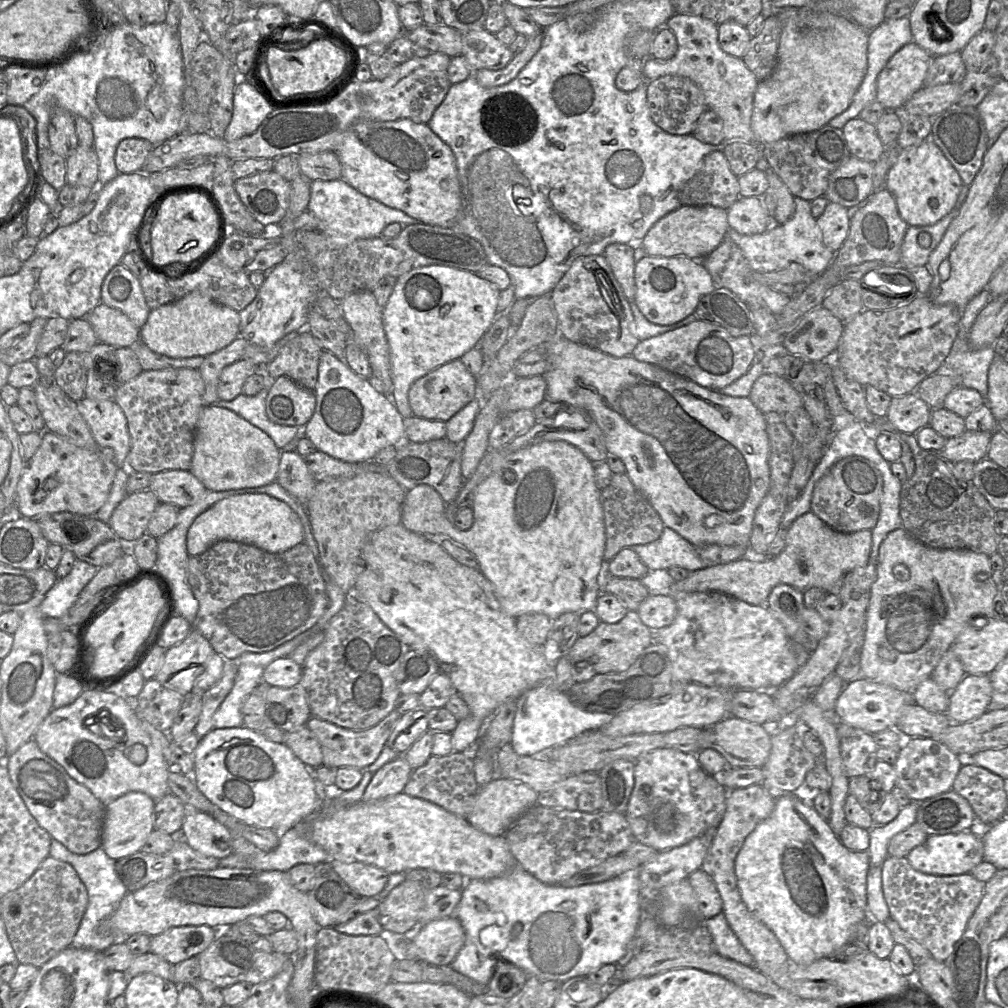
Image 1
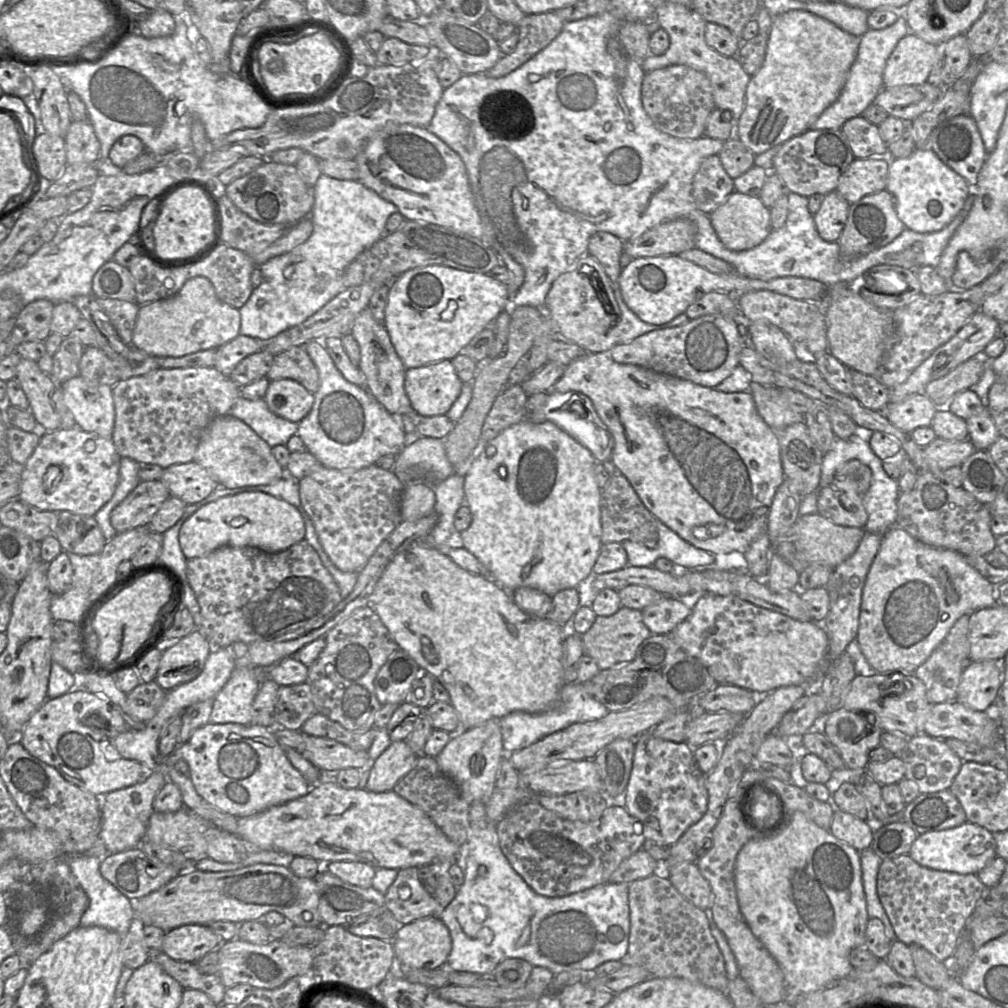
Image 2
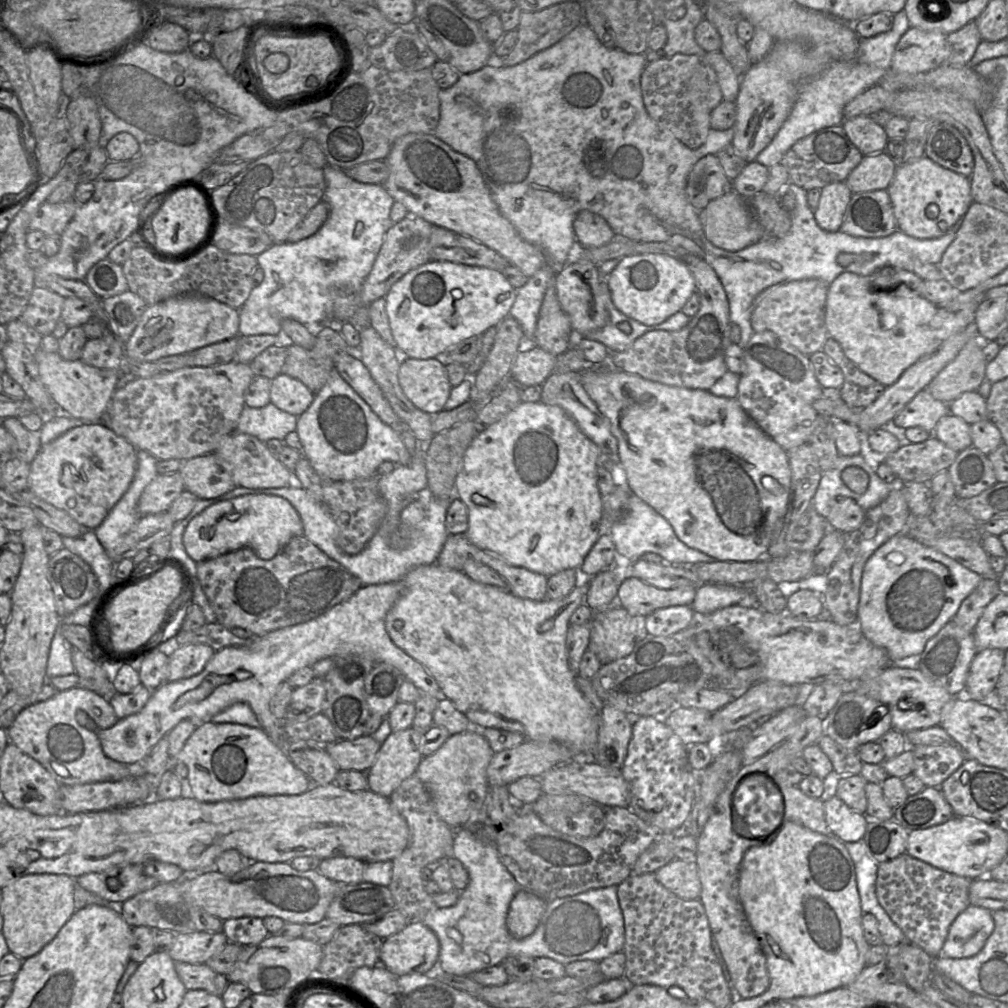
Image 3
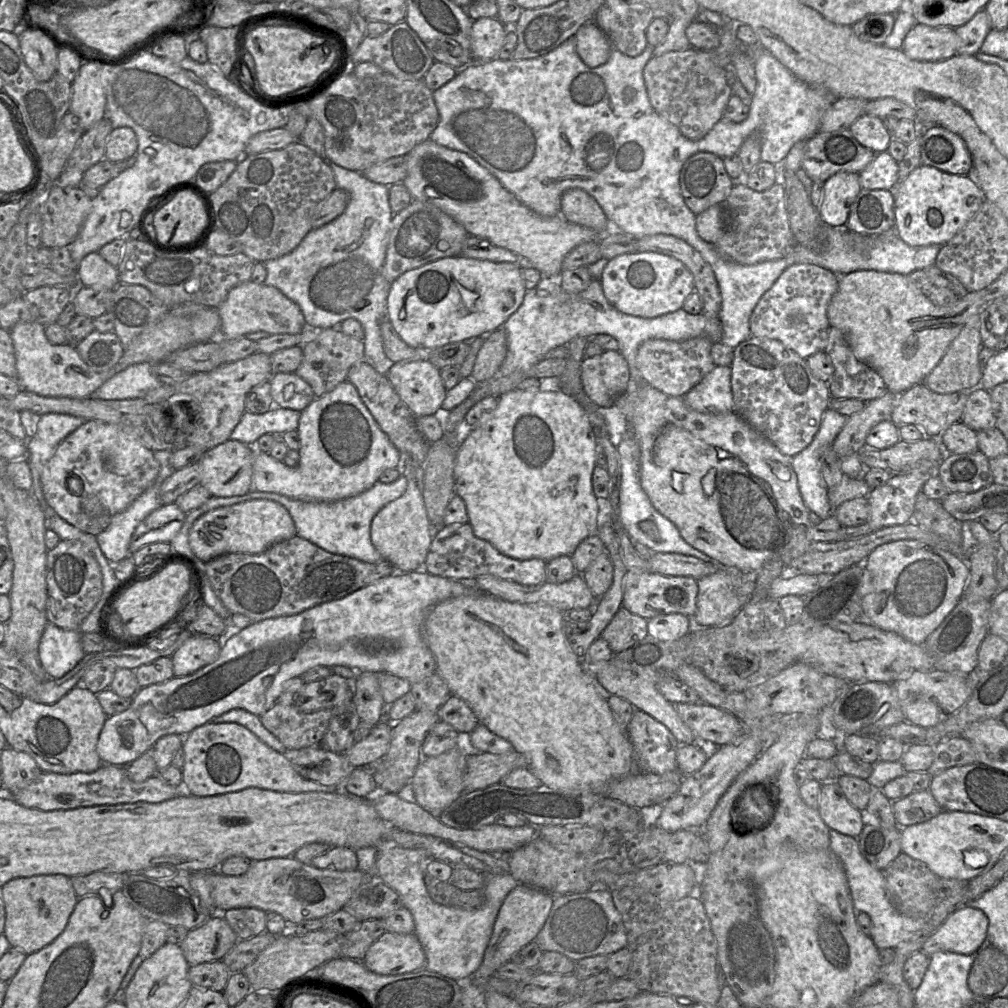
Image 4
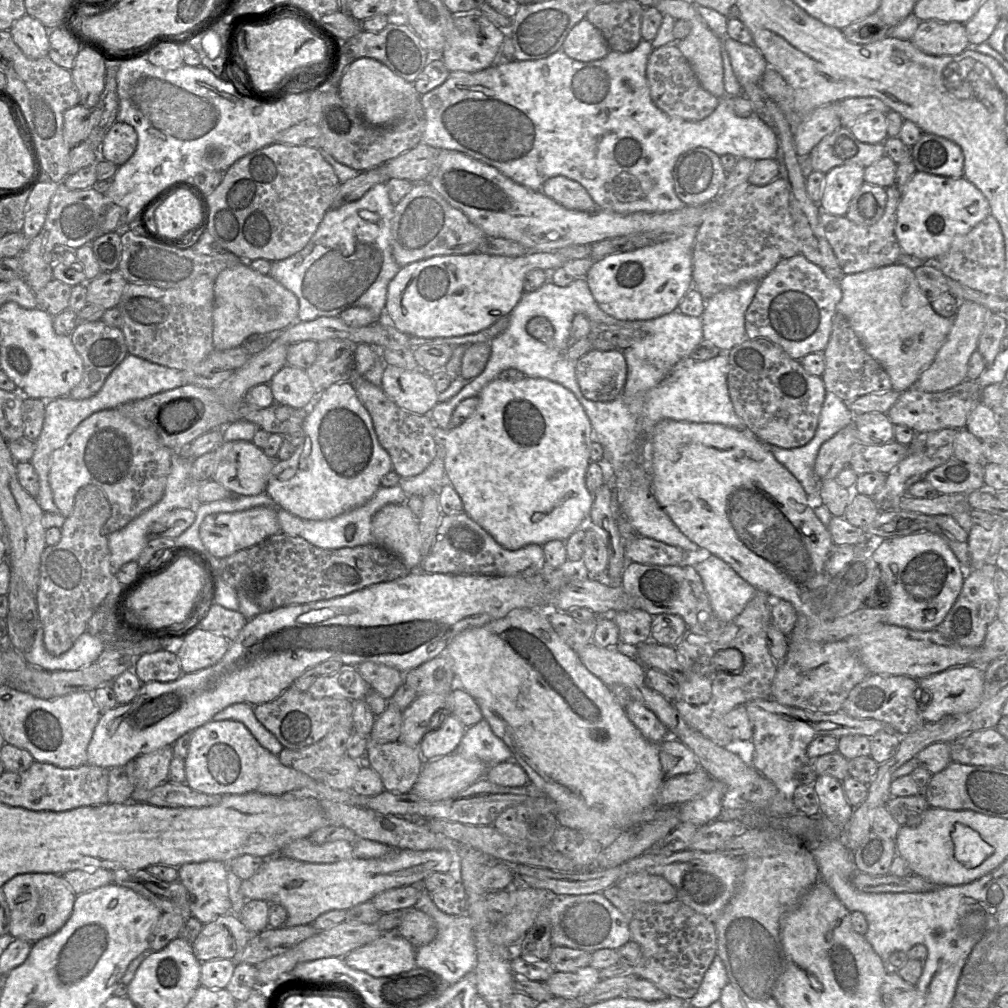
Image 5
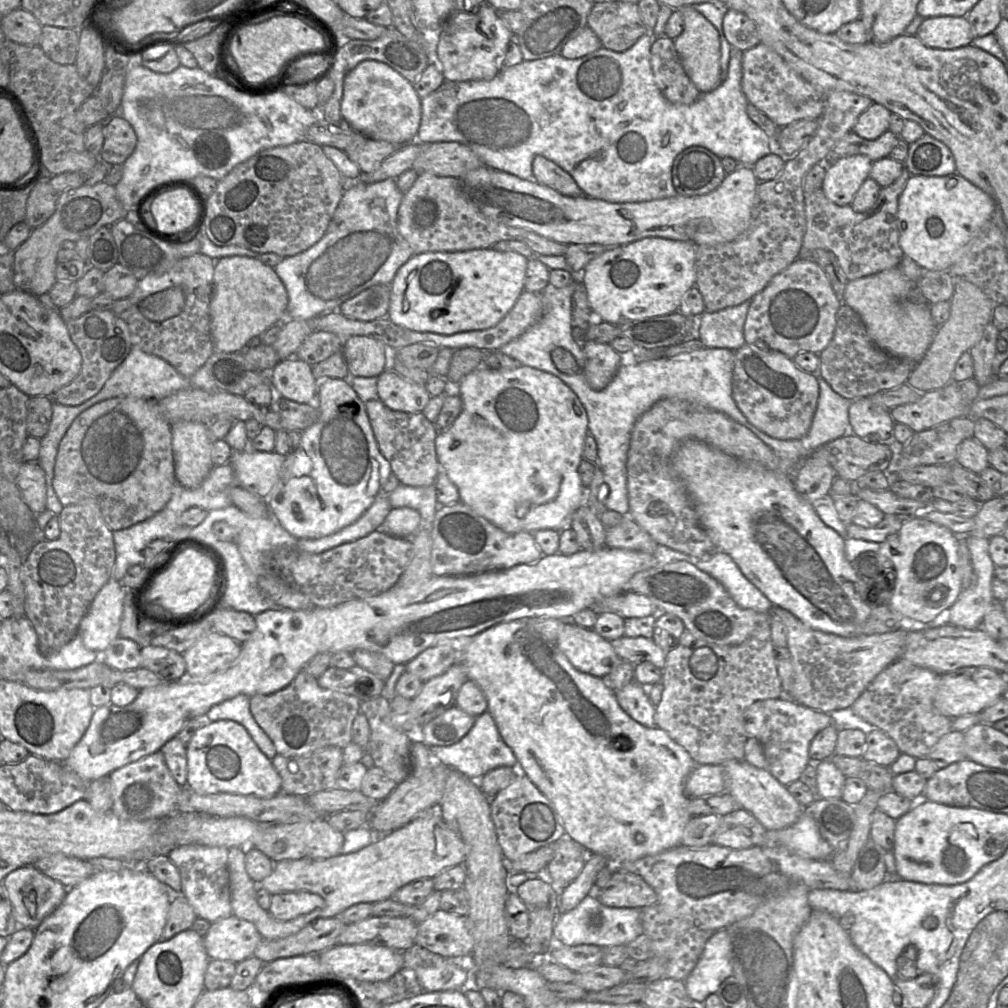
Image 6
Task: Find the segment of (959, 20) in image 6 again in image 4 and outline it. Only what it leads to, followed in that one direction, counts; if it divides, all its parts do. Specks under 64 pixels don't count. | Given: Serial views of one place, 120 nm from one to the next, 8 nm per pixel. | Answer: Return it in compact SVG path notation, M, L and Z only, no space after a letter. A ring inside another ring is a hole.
M916 23L906 34L902 51L917 61L941 61L958 53L955 28Z

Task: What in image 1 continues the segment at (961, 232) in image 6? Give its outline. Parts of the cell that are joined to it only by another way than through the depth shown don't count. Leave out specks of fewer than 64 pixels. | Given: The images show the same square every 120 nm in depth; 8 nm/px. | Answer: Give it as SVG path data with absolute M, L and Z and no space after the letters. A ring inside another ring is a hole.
M928 138L896 152L885 188L894 196L899 215L909 226L927 226L935 224L953 209L963 184L956 169Z

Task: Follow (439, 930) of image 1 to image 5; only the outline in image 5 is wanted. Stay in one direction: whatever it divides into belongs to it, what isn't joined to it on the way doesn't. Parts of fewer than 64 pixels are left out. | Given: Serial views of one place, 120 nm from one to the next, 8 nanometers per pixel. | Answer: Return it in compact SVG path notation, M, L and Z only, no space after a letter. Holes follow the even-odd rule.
M383 932L375 941L345 957L350 967L373 977L389 977L416 967L416 948L397 932Z

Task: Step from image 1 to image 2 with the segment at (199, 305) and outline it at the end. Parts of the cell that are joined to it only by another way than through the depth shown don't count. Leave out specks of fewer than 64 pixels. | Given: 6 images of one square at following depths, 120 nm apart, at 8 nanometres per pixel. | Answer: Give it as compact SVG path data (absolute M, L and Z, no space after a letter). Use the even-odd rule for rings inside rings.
M198 276L188 280L174 296L139 307L130 346L154 357L181 357L219 348L240 334L240 326L239 309L221 301L211 282Z

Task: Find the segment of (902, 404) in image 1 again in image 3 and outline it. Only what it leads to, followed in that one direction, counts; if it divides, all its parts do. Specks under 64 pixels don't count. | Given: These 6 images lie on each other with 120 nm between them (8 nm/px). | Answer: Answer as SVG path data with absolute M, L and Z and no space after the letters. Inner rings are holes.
M922 390L896 415L890 427L899 433L913 427L933 433L939 420L947 414L949 404Z

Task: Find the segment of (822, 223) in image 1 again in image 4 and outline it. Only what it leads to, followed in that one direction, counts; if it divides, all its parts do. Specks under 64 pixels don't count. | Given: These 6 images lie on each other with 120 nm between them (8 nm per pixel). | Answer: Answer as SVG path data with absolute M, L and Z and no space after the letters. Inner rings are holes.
M838 172L826 180L819 207L823 223L845 227L851 206L861 189L859 173Z

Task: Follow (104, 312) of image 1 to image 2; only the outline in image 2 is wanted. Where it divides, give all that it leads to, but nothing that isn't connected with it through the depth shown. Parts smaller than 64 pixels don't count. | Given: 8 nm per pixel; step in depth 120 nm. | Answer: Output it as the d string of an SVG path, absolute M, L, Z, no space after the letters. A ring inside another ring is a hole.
M97 298L123 343L130 345L140 305L119 299Z

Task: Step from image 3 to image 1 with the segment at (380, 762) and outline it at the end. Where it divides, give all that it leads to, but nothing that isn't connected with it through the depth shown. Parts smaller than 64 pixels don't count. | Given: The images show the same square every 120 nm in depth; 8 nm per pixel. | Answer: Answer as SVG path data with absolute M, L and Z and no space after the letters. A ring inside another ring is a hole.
M398 755L392 761L377 770L365 789L362 801L377 801L383 798L403 793L413 769L403 755Z

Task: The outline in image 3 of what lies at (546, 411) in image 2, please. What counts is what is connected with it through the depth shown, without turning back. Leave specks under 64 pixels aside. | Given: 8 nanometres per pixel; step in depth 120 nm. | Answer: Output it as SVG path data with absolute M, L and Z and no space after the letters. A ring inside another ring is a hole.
M553 372L542 385L541 402L556 405L564 409L577 423L581 431L599 448L601 455L606 456L615 464L619 464L618 442L610 430L607 418L600 412L590 398L580 380L581 372Z

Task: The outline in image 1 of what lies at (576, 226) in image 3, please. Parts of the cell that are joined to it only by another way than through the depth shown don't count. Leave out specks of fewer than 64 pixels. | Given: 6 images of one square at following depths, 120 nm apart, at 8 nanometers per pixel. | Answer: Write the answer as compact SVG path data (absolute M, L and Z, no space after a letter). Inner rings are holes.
M626 243L609 244L603 253L616 280L620 284L626 299L634 302L635 286L635 264L634 250Z

